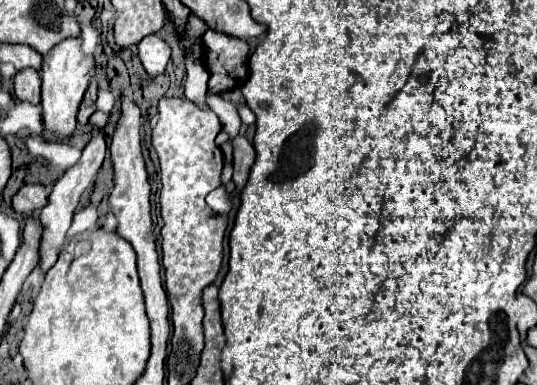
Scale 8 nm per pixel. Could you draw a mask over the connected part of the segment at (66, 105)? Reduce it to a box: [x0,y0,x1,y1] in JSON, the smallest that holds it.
[41,38,95,142]

